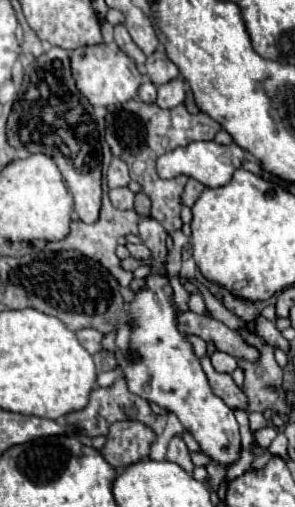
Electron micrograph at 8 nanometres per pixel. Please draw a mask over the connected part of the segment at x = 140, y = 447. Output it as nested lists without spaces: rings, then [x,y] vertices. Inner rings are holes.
[[[119,421],[111,425],[101,453],[115,469],[125,469],[149,455],[149,447],[155,443],[155,437],[155,431],[145,423]]]

